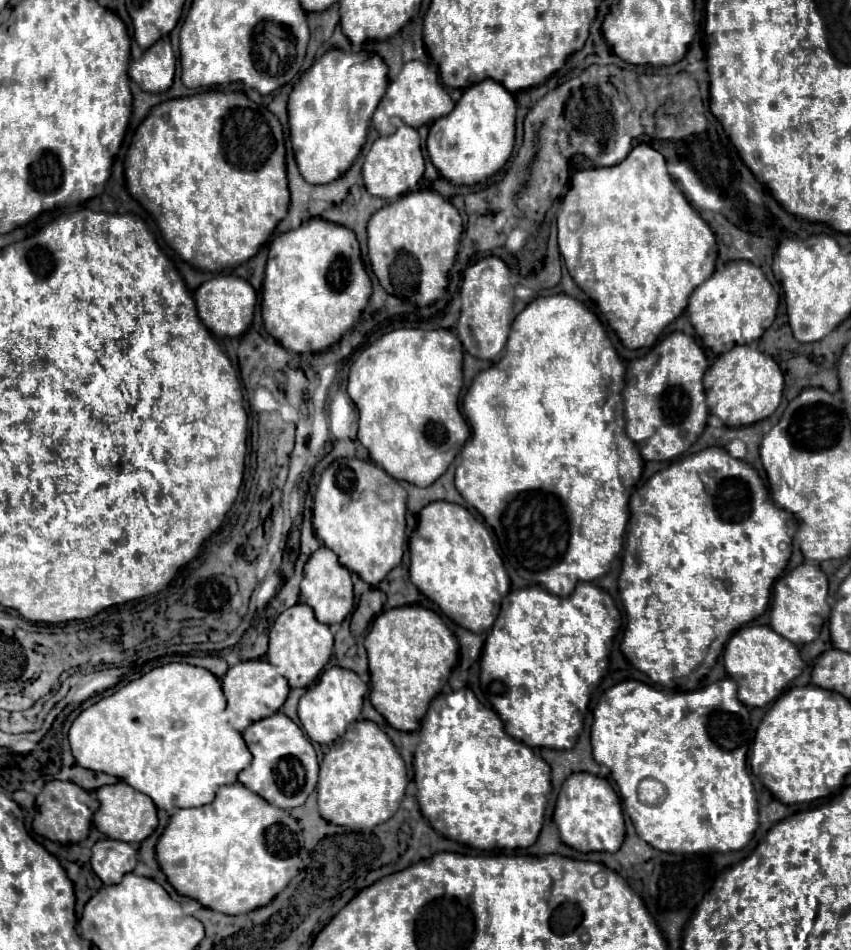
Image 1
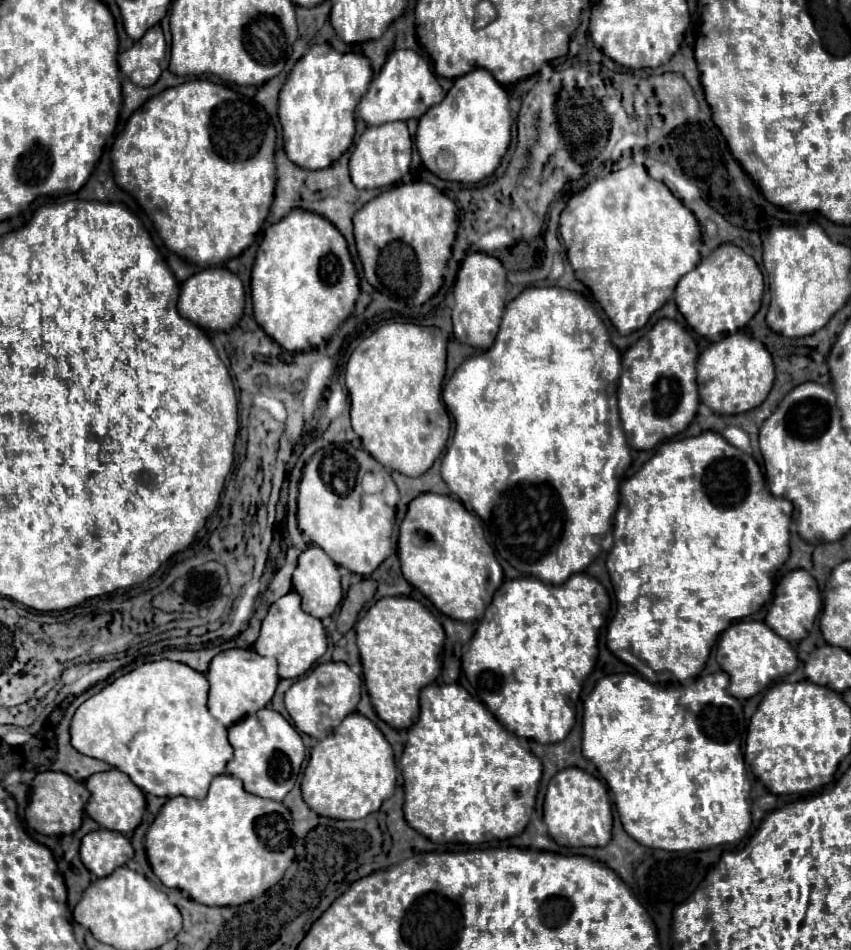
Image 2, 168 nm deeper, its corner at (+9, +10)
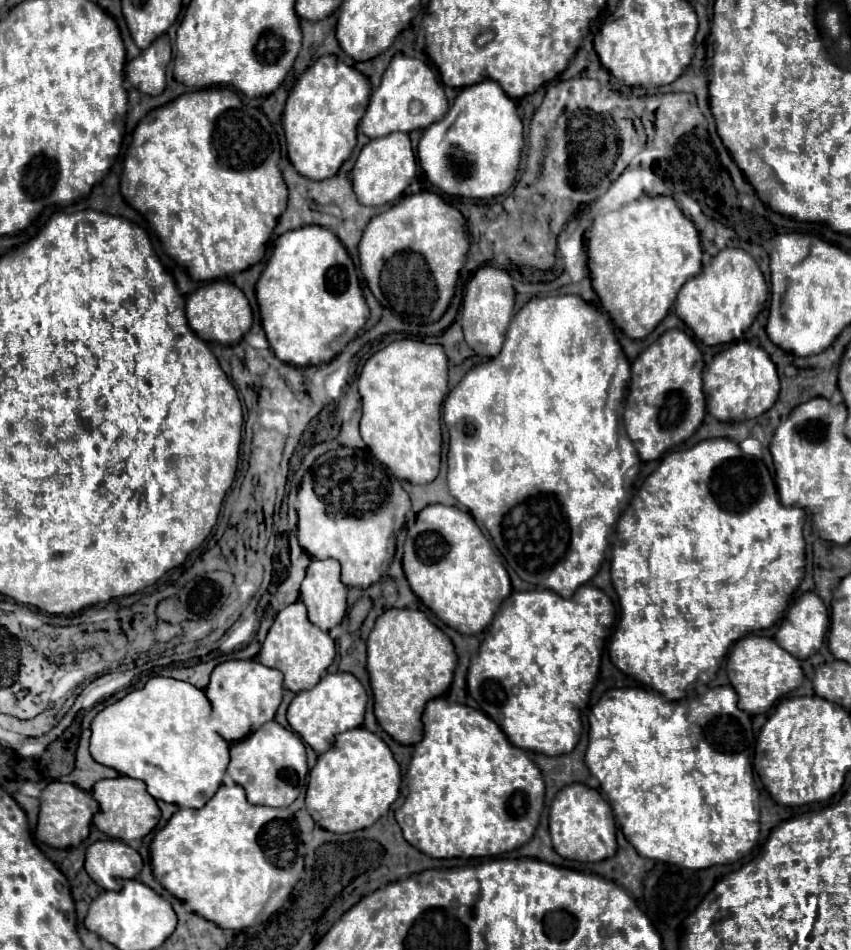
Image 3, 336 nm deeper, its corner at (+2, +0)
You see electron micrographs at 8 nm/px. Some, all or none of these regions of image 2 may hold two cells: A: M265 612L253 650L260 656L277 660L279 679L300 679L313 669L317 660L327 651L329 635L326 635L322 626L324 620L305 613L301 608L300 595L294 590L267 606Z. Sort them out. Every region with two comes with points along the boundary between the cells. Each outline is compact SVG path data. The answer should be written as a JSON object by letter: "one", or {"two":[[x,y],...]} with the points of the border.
{"A":"one"}

